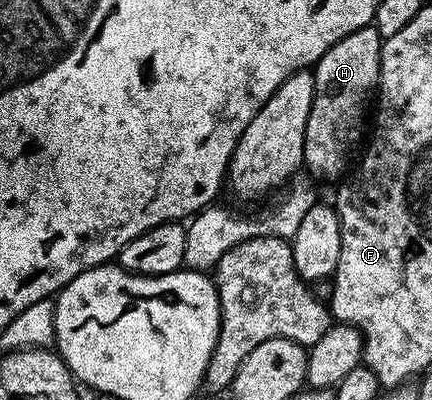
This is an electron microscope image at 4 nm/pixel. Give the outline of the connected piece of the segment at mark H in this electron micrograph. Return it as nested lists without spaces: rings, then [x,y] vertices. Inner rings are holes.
[[[373,24],[366,25],[363,29],[352,31],[352,35],[344,35],[344,39],[340,39],[337,43],[335,43],[335,45],[328,47],[328,51],[324,51],[324,55],[318,60],[317,65],[313,66],[312,72],[314,74],[314,98],[312,99],[312,111],[308,115],[308,123],[306,124],[306,130],[304,131],[304,155],[302,156],[302,159],[304,162],[305,172],[310,172],[312,176],[319,177],[319,179],[322,181],[335,180],[334,182],[337,182],[339,178],[341,178],[343,174],[347,172],[346,164],[348,164],[350,161],[350,152],[357,147],[358,140],[360,140],[362,137],[362,128],[364,128],[365,125],[367,128],[368,113],[366,117],[366,108],[368,108],[369,105],[371,108],[372,98],[375,96],[378,87],[383,40],[384,39],[378,34],[378,31],[374,28]]]

